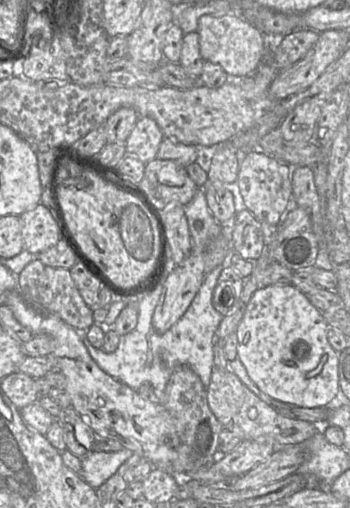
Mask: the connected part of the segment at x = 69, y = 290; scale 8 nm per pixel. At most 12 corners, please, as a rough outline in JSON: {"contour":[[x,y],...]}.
{"contour":[[35,259],[17,291],[79,332],[93,324],[68,269]]}

